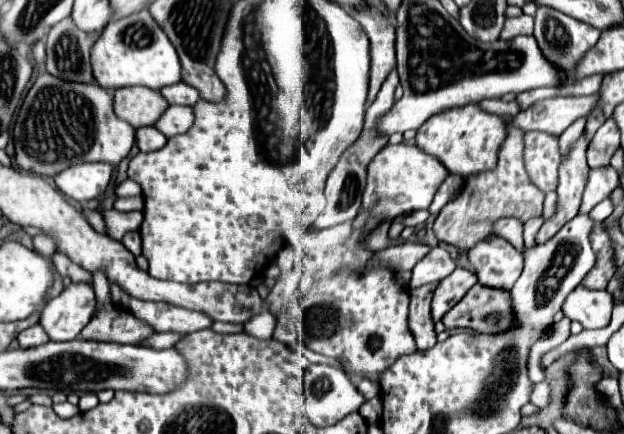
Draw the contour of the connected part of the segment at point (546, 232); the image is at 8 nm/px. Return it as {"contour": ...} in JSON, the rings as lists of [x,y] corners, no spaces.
{"contour":[[[583,130],[583,134],[571,144],[569,152],[561,158],[559,186],[557,186],[559,212],[555,214],[555,218],[550,218],[541,226],[541,230],[537,234],[539,244],[547,242],[553,234],[557,234],[563,228],[563,224],[573,220],[579,212],[585,189],[583,184],[587,184],[587,178],[589,178],[589,166],[585,160],[587,144],[589,144],[589,140],[587,140],[587,134]]]}

